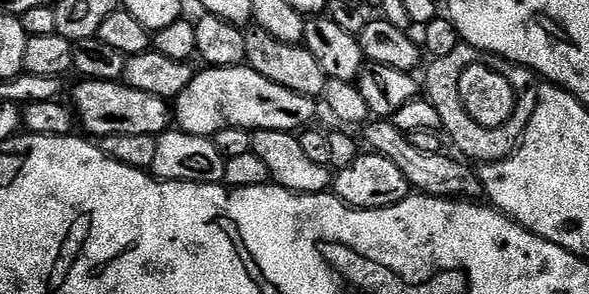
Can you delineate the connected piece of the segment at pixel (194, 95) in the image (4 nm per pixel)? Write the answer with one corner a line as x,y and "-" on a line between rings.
248,66
200,69
195,78
173,99
173,122
186,134
214,139
217,132
225,128
245,128
252,132
259,130
284,130
299,132
310,127
315,118
316,99
289,92
273,80
265,80

